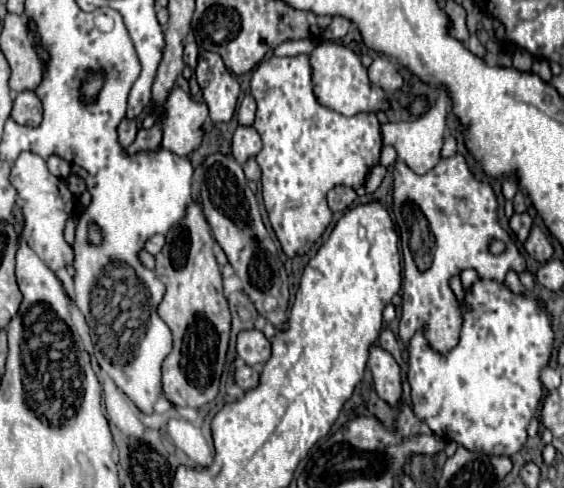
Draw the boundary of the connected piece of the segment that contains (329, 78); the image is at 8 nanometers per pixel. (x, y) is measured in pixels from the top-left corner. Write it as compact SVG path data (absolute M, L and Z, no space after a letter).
M323 42L311 52L311 68L313 68L313 82L315 82L315 96L317 100L343 114L343 116L355 116L359 112L385 112L391 108L389 98L385 96L385 90L379 86L373 86L367 78L367 68L361 64L359 56L349 50L343 44Z

